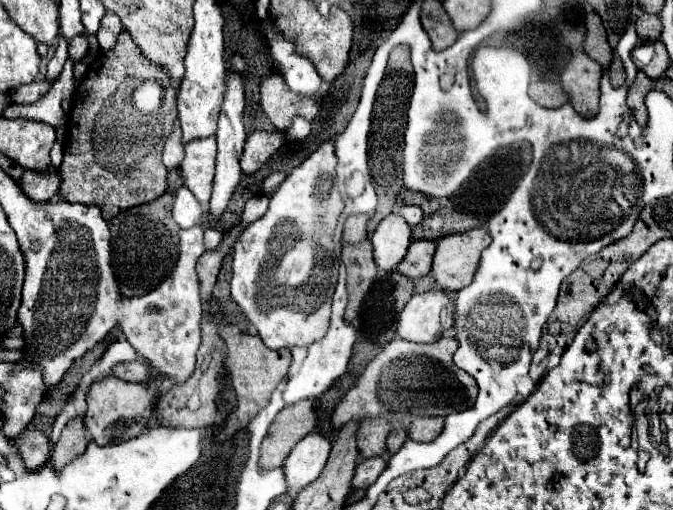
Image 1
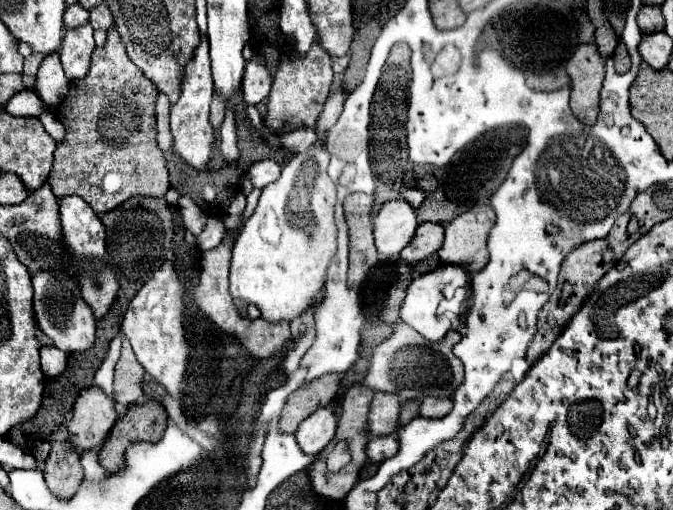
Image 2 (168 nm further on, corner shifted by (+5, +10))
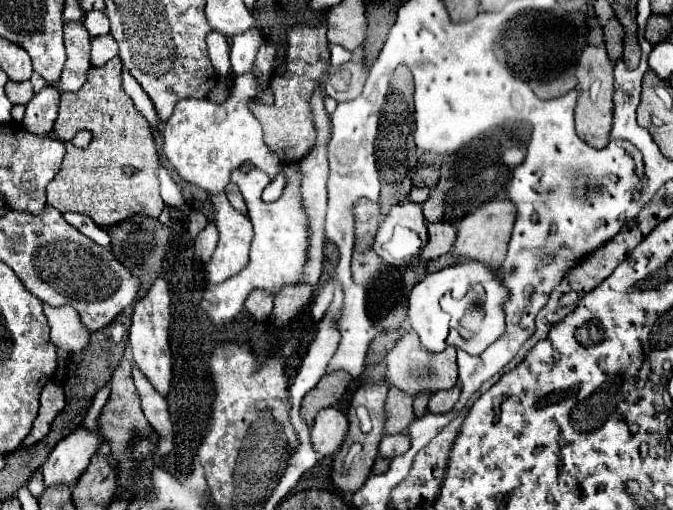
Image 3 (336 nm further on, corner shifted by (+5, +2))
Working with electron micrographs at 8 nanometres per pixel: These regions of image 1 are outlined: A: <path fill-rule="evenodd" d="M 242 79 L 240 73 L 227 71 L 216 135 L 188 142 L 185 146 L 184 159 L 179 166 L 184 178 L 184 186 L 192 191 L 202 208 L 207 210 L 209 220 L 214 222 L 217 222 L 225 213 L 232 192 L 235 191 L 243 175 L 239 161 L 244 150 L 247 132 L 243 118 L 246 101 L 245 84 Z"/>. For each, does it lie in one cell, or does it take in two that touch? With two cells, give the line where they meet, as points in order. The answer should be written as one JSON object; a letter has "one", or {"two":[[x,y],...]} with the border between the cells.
{"A":{"two":[[215,135],[216,155],[207,210]]}}

